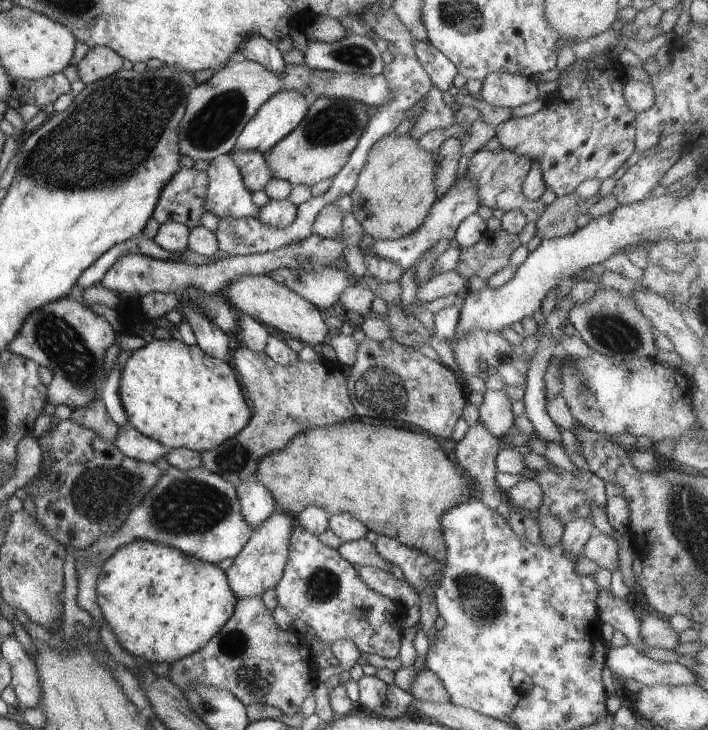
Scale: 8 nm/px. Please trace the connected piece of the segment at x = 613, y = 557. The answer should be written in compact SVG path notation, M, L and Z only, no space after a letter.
M595 531L584 545L583 554L586 558L593 560L598 568L606 568L610 572L619 569L619 544L610 536L604 536L604 534Z

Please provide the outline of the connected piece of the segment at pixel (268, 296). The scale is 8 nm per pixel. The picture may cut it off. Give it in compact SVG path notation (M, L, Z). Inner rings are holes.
M270 275L238 278L236 282L230 282L226 288L222 288L220 296L224 296L240 315L250 315L264 326L278 330L279 335L290 334L304 345L319 349L329 339L325 316L319 308L287 286L276 282Z

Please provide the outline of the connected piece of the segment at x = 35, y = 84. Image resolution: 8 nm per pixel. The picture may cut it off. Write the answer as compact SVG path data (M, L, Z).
M56 73L44 80L24 80L13 82L10 97L21 104L44 106L57 100L62 94L68 94L71 83L63 73Z

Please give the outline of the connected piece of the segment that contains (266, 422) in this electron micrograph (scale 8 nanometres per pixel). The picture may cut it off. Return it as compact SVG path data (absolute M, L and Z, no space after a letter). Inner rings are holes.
M237 342L233 345L231 355L236 380L241 383L252 418L236 436L201 455L202 468L228 480L232 486L249 479L255 474L260 458L280 452L300 432L334 426L355 418L354 404L348 392L347 370L337 361L321 356L315 361L298 360L290 366L282 366L266 353L254 352Z

